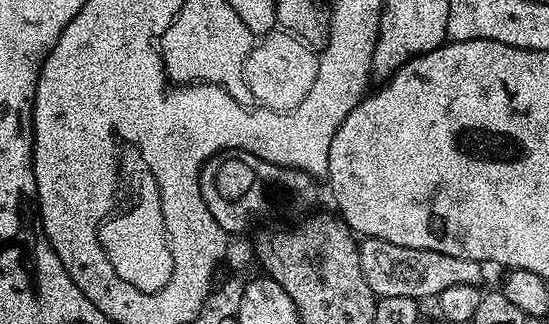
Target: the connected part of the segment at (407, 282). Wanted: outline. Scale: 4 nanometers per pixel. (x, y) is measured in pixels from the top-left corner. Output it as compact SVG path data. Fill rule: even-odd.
M365 238L359 244L359 266L367 286L371 286L378 298L411 298L418 302L432 301L451 287L477 286L481 280L482 261L471 258L455 258L451 254L439 254L435 250L419 250L407 246L395 246L395 242L383 242L379 238Z

